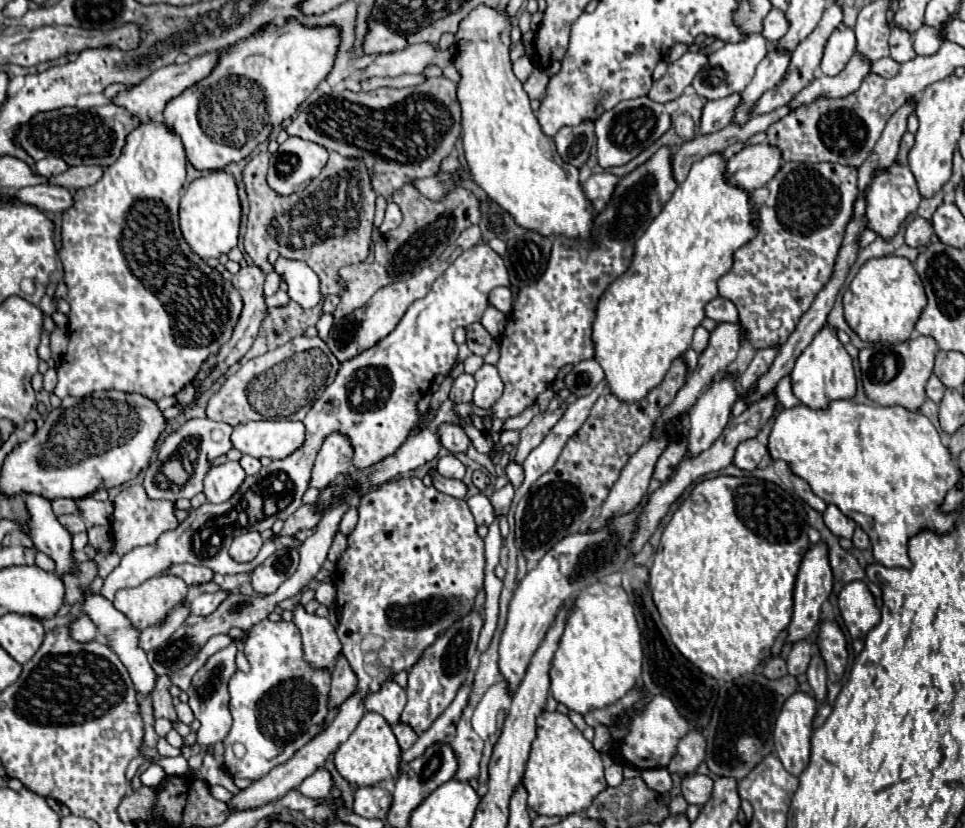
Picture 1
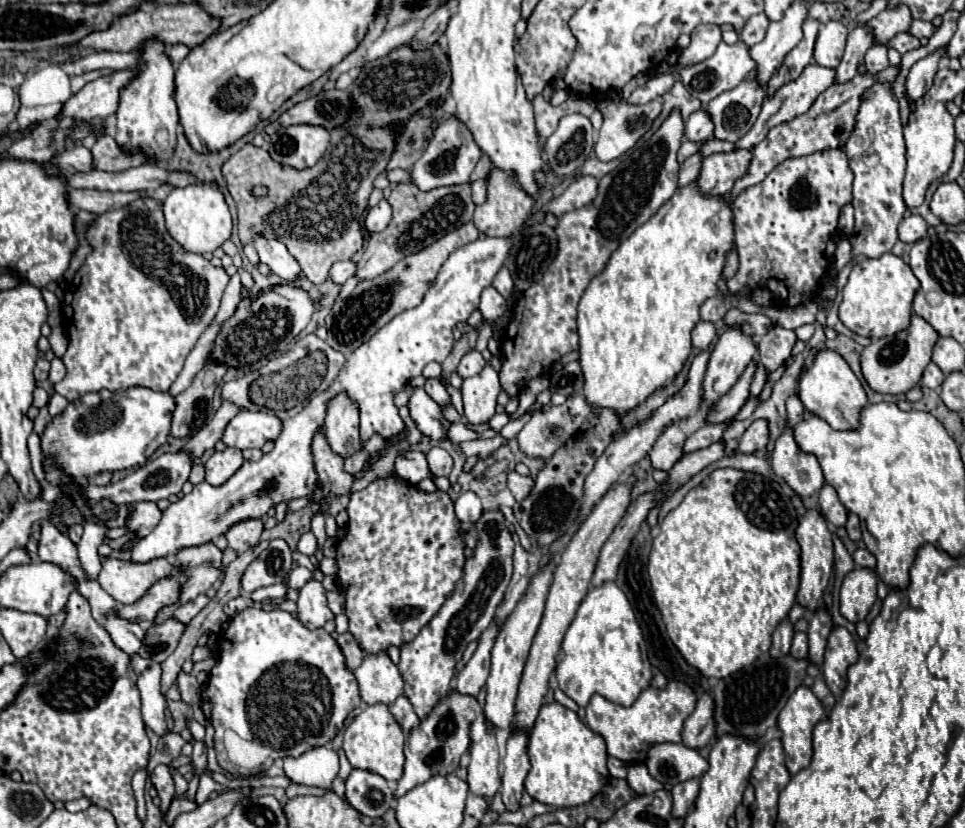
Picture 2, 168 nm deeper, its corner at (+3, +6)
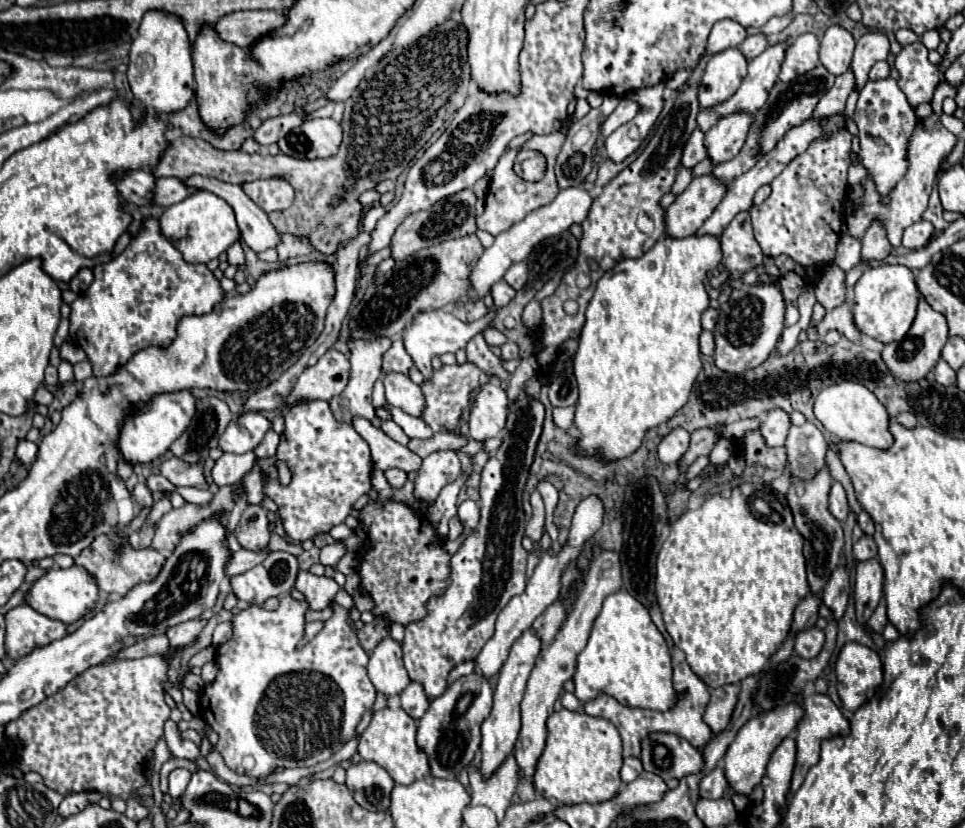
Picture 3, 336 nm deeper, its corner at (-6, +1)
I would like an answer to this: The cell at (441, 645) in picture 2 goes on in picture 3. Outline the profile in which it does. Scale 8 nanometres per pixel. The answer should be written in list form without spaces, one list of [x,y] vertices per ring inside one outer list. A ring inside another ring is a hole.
[[[525,391],[509,403],[509,415],[505,423],[505,435],[499,445],[499,449],[489,457],[487,465],[481,471],[481,483],[479,483],[479,495],[481,495],[481,521],[479,527],[473,529],[473,533],[461,543],[459,551],[449,561],[449,585],[447,589],[431,597],[427,601],[427,615],[421,621],[413,621],[405,627],[405,639],[403,639],[403,661],[407,667],[407,673],[413,681],[419,681],[427,695],[431,699],[439,697],[447,687],[447,675],[449,671],[465,661],[473,661],[483,645],[491,639],[495,631],[495,619],[499,611],[509,603],[513,595],[523,593],[525,589],[525,565],[527,565],[527,551],[523,549],[521,541],[525,535],[525,513],[523,513],[523,489],[529,477],[529,469],[535,457],[537,441],[541,437],[545,419],[545,407],[539,399],[529,397]]]

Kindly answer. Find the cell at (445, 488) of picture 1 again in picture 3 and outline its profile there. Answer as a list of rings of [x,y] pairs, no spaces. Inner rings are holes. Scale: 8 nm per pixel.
[[[353,417],[353,429],[369,443],[371,455],[373,455],[373,465],[381,471],[399,467],[403,471],[419,471],[421,457],[409,451],[407,447],[399,445],[391,437],[387,437],[381,429],[373,427],[367,419],[363,417]]]

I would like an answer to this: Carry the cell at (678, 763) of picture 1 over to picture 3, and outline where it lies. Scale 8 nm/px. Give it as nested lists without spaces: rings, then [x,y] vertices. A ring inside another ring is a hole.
[[[723,685],[711,689],[711,701],[707,705],[703,719],[713,733],[719,733],[729,725],[737,703],[737,695],[739,695],[739,685]]]

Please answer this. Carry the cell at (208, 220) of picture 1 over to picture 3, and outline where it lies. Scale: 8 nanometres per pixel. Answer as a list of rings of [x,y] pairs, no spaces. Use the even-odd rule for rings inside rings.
[[[197,191],[181,203],[167,207],[159,217],[159,227],[161,233],[171,241],[171,245],[179,249],[187,263],[211,261],[219,257],[223,251],[227,251],[239,239],[239,227],[235,223],[231,207],[209,191]]]

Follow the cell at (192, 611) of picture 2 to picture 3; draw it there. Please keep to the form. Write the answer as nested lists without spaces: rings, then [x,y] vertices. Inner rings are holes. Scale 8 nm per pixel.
[[[193,619],[191,623],[179,623],[179,625],[171,627],[165,635],[171,645],[187,645],[201,633],[203,627],[205,627],[203,619]]]

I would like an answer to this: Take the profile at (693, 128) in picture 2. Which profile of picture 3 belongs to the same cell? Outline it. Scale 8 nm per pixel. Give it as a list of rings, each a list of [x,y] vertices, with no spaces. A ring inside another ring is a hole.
[[[695,129],[689,137],[689,141],[683,147],[683,155],[681,155],[681,167],[685,169],[693,169],[699,161],[703,161],[707,157],[707,149],[703,147],[703,131]]]

